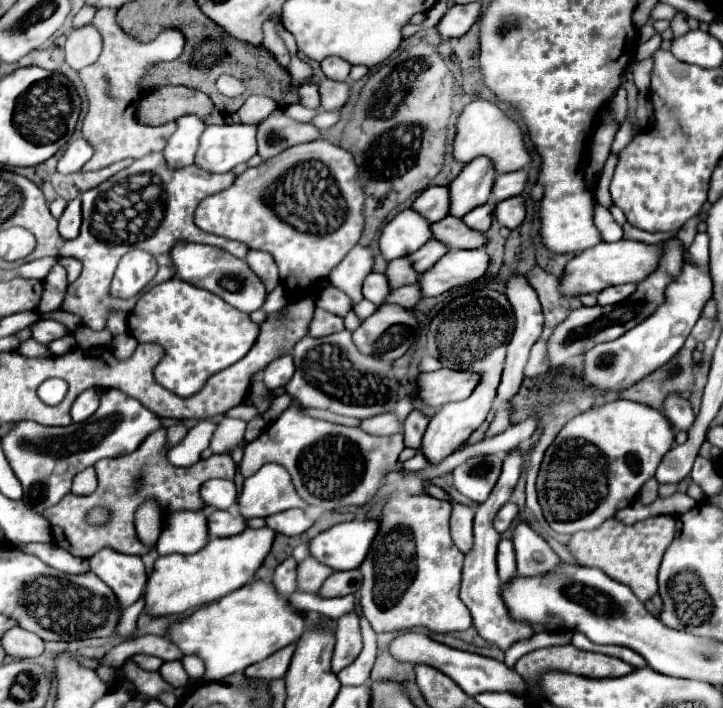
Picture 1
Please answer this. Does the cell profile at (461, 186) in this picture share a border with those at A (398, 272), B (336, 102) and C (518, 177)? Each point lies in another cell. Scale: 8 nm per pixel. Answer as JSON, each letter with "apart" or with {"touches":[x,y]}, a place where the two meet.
{"A":"apart","B":"apart","C":{"touches":[491,187]}}

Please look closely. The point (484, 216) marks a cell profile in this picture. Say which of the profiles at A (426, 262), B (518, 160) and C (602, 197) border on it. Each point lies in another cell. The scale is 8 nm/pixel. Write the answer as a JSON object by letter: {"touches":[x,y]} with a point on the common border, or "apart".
{"A":"apart","B":"apart","C":"apart"}

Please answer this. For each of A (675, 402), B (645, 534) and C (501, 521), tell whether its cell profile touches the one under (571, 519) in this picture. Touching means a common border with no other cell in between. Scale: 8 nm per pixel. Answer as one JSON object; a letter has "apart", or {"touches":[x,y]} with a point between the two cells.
{"A":{"touches":[669,420]},"B":{"touches":[594,528]},"C":"apart"}

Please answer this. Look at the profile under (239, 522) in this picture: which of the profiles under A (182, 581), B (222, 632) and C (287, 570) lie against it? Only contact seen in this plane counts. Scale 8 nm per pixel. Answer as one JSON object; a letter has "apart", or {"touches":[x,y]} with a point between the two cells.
{"A":{"touches":[229,535]},"B":"apart","C":"apart"}

